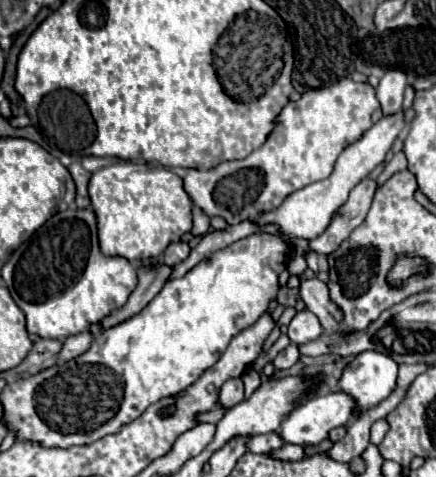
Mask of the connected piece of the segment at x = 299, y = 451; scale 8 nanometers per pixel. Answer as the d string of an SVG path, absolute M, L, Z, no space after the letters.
M285 445L277 451L271 451L271 457L277 457L277 459L289 459L289 461L303 461L305 459L305 449L303 445Z

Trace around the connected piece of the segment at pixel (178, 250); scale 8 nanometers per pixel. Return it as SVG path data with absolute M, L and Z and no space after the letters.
M175 241L171 243L165 253L163 253L163 263L165 265L177 265L189 257L189 245L185 241Z

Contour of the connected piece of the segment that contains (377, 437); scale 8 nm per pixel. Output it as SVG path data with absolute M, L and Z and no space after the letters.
M385 419L375 421L375 423L373 423L373 427L371 427L371 443L373 443L373 445L379 445L379 443L383 441L383 437L385 437L387 429L389 429L389 425L387 425L387 421L385 421Z

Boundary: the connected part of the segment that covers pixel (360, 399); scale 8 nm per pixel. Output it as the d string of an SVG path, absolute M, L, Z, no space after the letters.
M365 351L345 367L337 387L355 397L359 413L379 405L395 389L395 381L397 363L383 353Z

